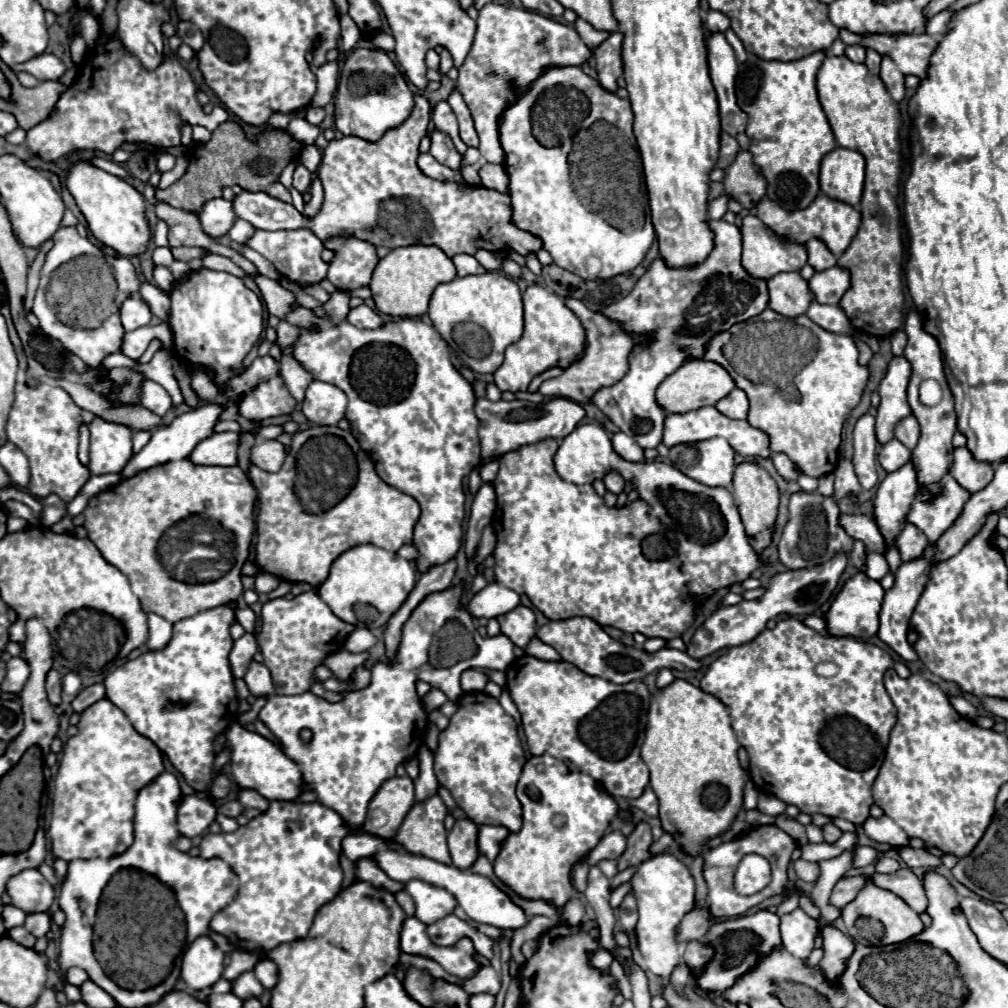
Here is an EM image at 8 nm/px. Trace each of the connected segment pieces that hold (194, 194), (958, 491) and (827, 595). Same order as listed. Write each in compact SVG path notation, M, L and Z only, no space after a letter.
M238 121L222 123L208 143L198 143L188 153L188 169L186 173L170 187L158 189L156 199L172 203L172 207L180 209L200 209L208 199L220 197L224 187L240 185L248 191L266 191L268 185L280 179L282 169L300 157L302 143L292 139L286 131L280 129L266 129L262 131L256 141L246 137L246 131Z
M948 471L942 477L938 493L928 491L926 487L918 489L912 509L906 515L906 523L916 525L928 537L928 545L936 545L960 517L968 499L970 493Z
M844 551L836 553L828 563L816 565L814 569L800 569L800 571L784 571L772 577L770 587L764 591L760 599L754 601L740 601L732 607L720 607L714 615L710 615L704 625L694 633L692 641L686 647L686 653L694 659L702 659L706 655L716 653L724 647L736 647L752 641L760 631L764 631L766 621L774 619L776 615L792 615L798 619L806 619L814 611L818 611L824 603L828 603L836 591L836 583L840 581L844 569L848 565L848 555Z

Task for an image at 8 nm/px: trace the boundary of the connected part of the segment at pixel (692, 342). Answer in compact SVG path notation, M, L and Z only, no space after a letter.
M708 221L708 227L714 233L716 247L706 265L668 267L666 261L658 257L626 297L600 311L624 333L642 337L652 335L652 341L634 345L628 373L616 385L602 387L592 397L592 403L642 449L658 447L662 443L666 411L656 401L658 385L684 363L702 359L712 337L728 331L736 323L760 315L768 307L768 281L752 277L740 261L740 229L726 221Z

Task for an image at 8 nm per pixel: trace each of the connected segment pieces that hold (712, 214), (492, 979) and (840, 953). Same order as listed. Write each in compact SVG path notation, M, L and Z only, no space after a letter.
M722 195L722 197L714 199L714 201L708 205L708 217L710 217L710 219L720 219L720 217L726 213L726 201L728 201L728 195Z
M480 967L480 975L476 975L472 983L460 983L460 987L464 987L472 995L490 993L495 996L500 991L500 977L492 967Z
M834 925L824 927L822 935L824 935L824 957L820 961L820 969L824 973L824 979L832 983L844 975L848 959L854 953L854 941L848 939L844 933L840 933Z

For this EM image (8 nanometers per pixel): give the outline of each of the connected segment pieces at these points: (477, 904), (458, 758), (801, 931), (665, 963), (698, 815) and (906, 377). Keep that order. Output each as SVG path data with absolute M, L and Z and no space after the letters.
M382 849L380 853L374 855L374 859L388 873L388 877L394 879L394 881L406 883L406 881L412 881L412 879L420 879L420 881L426 881L426 883L432 883L436 887L446 889L448 893L454 895L454 899L458 901L458 905L466 911L466 915L472 921L488 923L488 925L500 927L500 929L520 929L520 927L526 927L528 921L530 921L522 907L518 907L488 877L482 877L478 873L472 873L472 871L466 871L466 869L458 869L454 865L436 863L432 859L424 859L420 855L408 855L406 851L394 851L394 849Z
M462 693L462 697L456 701L458 711L450 717L450 725L446 731L440 733L436 759L434 759L434 773L440 785L444 785L454 799L458 799L458 807L470 817L476 825L504 825L512 833L518 833L522 829L522 803L516 797L516 783L522 775L522 769L526 765L524 749L518 739L518 727L514 719L500 707L498 699L480 693Z
M796 909L780 917L780 933L784 948L797 958L808 958L814 948L818 921Z
M660 853L638 867L632 877L632 887L640 915L636 925L638 949L642 953L646 969L666 979L670 977L676 963L682 963L686 950L681 943L674 941L674 933L682 917L694 907L694 879L682 861L674 859L674 855Z
M684 679L672 681L668 687L658 689L650 703L646 739L642 745L642 761L650 769L650 787L660 801L660 821L666 833L672 833L684 851L698 853L702 843L726 831L742 809L742 789L746 771L738 761L738 739L732 729L730 709L714 695L704 693Z
M894 357L888 365L888 371L884 379L880 381L878 393L880 393L880 405L876 415L876 439L878 443L886 443L892 439L894 425L908 417L912 411L906 401L906 387L910 381L912 367L906 357Z

